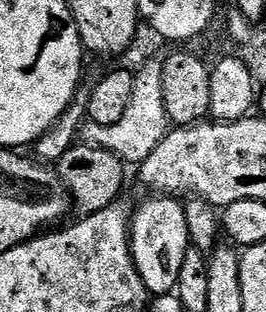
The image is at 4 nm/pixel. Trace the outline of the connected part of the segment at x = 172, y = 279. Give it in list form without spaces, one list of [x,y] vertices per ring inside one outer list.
[[[154,195],[143,203],[132,217],[130,226],[130,251],[144,279],[147,294],[170,295],[178,288],[180,267],[184,267],[184,255],[192,248],[188,235],[188,223],[184,219],[184,205],[170,195]]]

